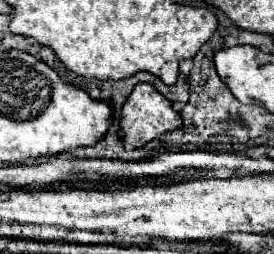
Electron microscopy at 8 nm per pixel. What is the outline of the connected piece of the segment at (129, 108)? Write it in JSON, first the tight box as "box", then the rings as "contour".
{"box":[120,83,182,151],"contour":[[[140,83],[134,87],[132,95],[128,97],[124,109],[122,109],[122,121],[120,127],[124,131],[124,147],[126,151],[132,149],[140,149],[144,147],[148,141],[160,137],[162,133],[174,131],[178,127],[182,127],[182,117],[174,111],[172,103],[168,99],[164,99],[152,85],[148,83]]]}

